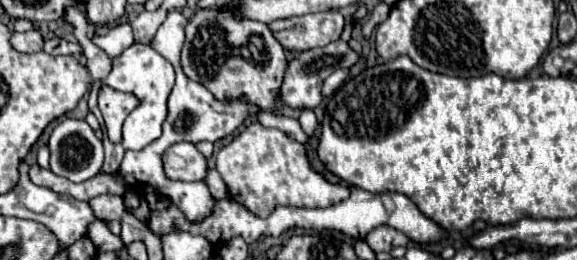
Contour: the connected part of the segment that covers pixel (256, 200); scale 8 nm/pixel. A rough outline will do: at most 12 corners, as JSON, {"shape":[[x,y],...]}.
{"shape":[[257,121],[217,153],[231,197],[259,217],[351,193]]}

